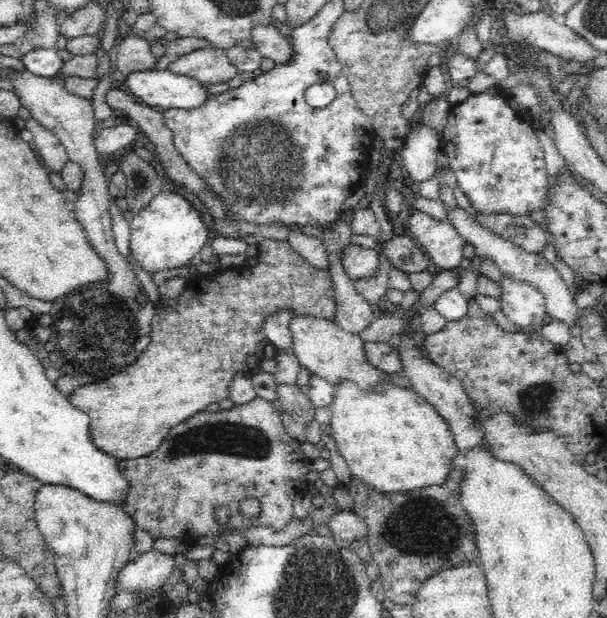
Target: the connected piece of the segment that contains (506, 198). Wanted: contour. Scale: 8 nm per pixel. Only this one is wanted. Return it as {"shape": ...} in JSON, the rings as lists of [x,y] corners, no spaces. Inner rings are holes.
{"shape":[[[490,88],[482,94],[472,94],[458,106],[453,106],[452,116],[441,132],[440,149],[450,156],[450,169],[458,187],[468,197],[472,208],[482,214],[524,216],[541,209],[545,186],[548,185],[544,143],[532,129],[533,124],[524,120],[521,111],[520,105],[504,88]]]}

